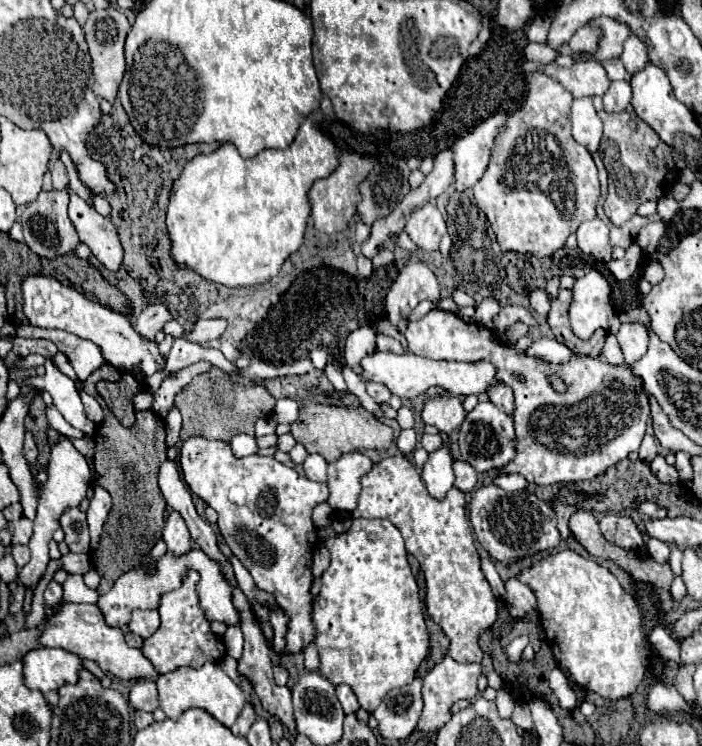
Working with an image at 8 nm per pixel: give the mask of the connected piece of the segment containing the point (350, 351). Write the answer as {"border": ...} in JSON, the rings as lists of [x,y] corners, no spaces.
{"border":[[[359,327],[357,331],[349,333],[345,343],[345,361],[355,371],[361,373],[361,357],[375,351],[375,333],[371,327]]]}

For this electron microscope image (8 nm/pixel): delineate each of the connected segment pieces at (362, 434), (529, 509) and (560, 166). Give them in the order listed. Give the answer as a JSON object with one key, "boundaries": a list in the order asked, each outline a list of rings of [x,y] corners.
{"boundaries":[[[[323,403],[303,405],[299,409],[299,419],[291,423],[291,435],[307,449],[307,453],[319,453],[327,463],[333,463],[341,453],[363,449],[385,451],[393,443],[393,429],[375,419],[363,407],[333,407]]],[[[485,485],[473,495],[469,519],[479,543],[489,551],[489,555],[493,555],[493,559],[499,559],[503,563],[511,563],[537,551],[551,551],[561,541],[555,511],[547,501],[537,499],[535,493],[529,491],[509,493],[497,485]]],[[[531,73],[527,81],[527,99],[521,105],[521,109],[509,117],[507,129],[495,139],[495,145],[491,149],[491,163],[485,175],[475,183],[473,191],[477,207],[485,211],[495,231],[497,243],[503,251],[547,257],[559,251],[565,245],[567,237],[575,233],[583,221],[597,217],[595,207],[601,193],[601,185],[597,177],[597,165],[591,153],[583,145],[579,145],[571,135],[571,93],[543,73]]]]}

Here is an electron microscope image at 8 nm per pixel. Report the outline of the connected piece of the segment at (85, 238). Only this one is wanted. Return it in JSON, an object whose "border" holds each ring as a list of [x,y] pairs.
{"border":[[[73,189],[69,193],[69,219],[73,221],[81,243],[85,243],[91,253],[111,271],[117,271],[123,261],[123,247],[111,219],[99,215],[95,207],[83,201]]]}

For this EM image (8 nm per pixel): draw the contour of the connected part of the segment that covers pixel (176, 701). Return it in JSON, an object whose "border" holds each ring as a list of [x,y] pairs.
{"border":[[[205,663],[199,669],[179,667],[171,673],[159,675],[157,691],[159,691],[159,707],[173,721],[179,719],[183,711],[199,707],[199,709],[205,709],[207,713],[211,713],[221,725],[231,727],[245,705],[245,695],[241,691],[241,687],[217,663]]]}

